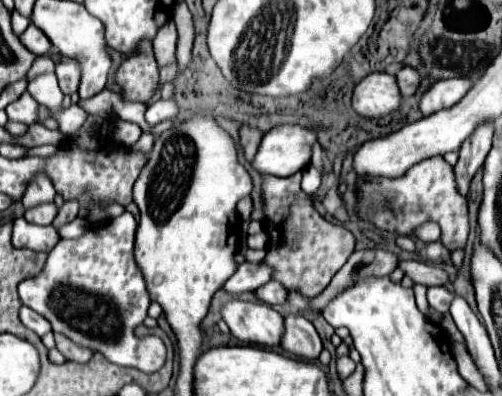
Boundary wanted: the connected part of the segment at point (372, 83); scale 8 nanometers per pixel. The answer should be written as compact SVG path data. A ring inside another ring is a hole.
M371 73L353 91L353 111L365 119L383 119L401 107L397 79L389 73Z

